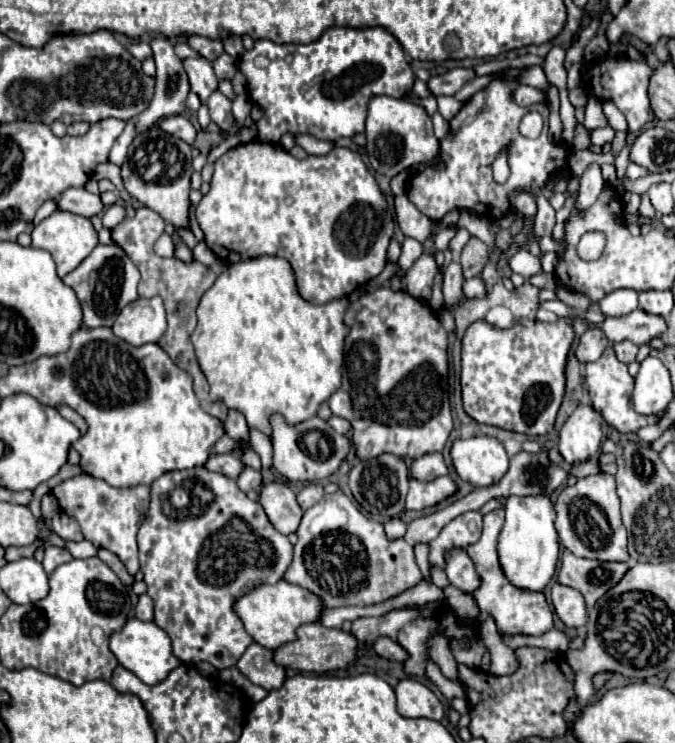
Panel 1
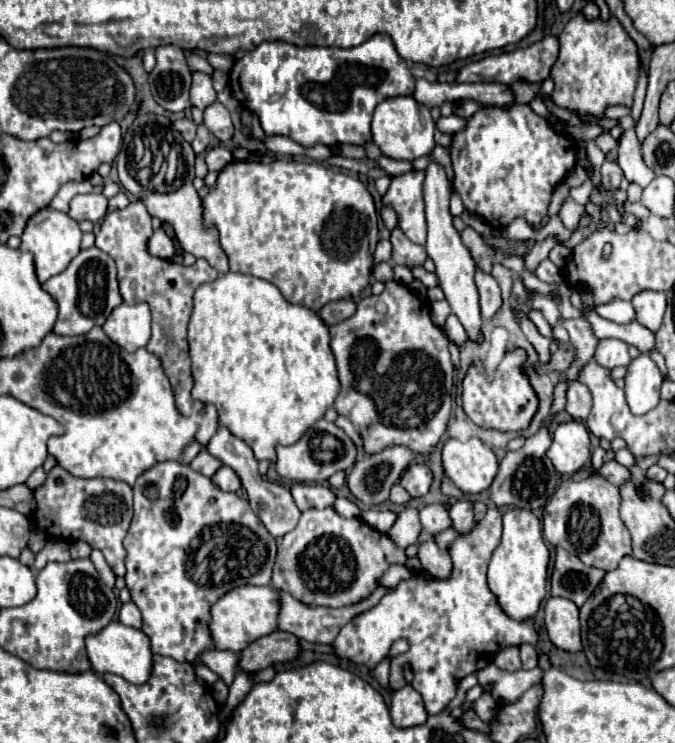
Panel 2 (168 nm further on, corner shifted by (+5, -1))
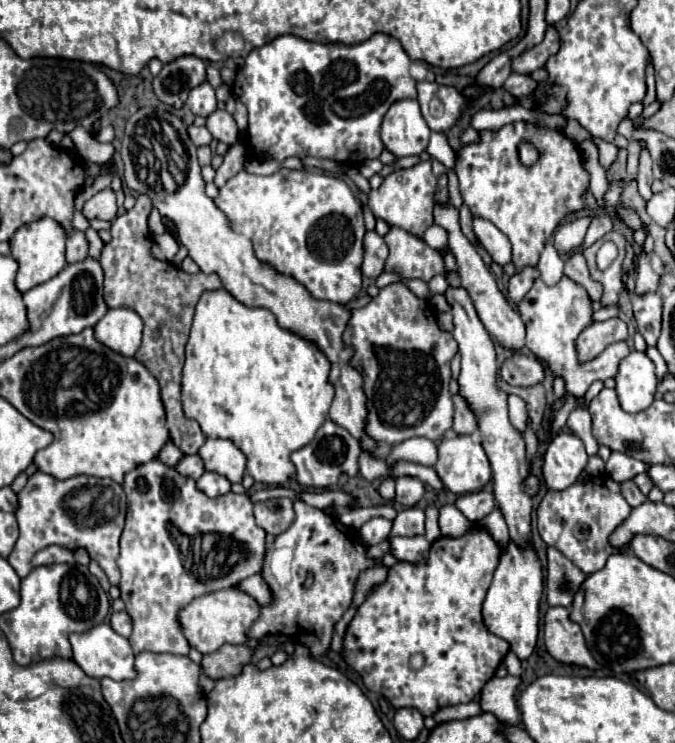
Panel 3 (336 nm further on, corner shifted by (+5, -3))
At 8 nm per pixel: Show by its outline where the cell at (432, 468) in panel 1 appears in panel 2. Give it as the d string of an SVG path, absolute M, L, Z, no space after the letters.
M413 463L401 475L399 483L403 485L403 489L407 489L407 493L413 499L417 499L417 497L423 497L429 491L429 487L433 483L433 475L431 475L431 471L427 469L425 463Z

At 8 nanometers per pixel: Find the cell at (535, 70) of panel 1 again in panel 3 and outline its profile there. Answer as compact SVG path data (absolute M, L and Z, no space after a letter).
M433 131L431 133L431 141L429 141L429 147L427 147L427 153L441 161L447 169L453 169L455 167L455 153L447 141L447 133L437 133Z

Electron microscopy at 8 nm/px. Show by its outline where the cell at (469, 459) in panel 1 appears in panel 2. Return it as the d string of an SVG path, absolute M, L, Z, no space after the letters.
M477 437L467 441L449 439L443 445L443 469L465 495L477 495L489 489L499 463L495 453Z

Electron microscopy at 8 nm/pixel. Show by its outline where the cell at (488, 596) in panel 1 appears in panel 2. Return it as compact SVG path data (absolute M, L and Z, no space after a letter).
M489 509L471 533L457 535L449 545L453 569L447 579L439 581L435 577L413 573L409 579L393 587L391 593L385 593L375 607L353 617L341 629L339 637L333 641L335 653L351 663L375 669L377 663L389 657L389 647L397 639L407 639L409 651L399 657L389 657L391 689L397 691L405 687L403 667L409 663L413 671L413 681L409 685L421 693L429 715L441 713L455 697L457 683L465 675L487 667L503 647L537 643L533 619L525 623L509 619L501 611L495 595L489 591L487 565L491 553L499 545L499 537L501 513L497 509Z

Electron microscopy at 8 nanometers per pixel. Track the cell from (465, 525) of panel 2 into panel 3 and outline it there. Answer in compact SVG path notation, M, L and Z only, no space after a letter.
M477 491L469 495L461 495L455 501L455 507L469 519L469 521L479 521L485 515L489 515L495 509L495 497L489 491Z

